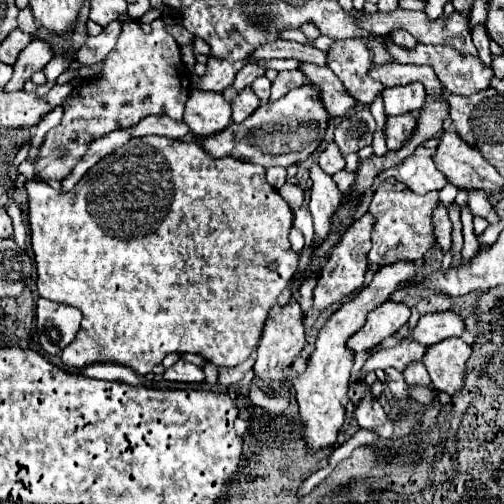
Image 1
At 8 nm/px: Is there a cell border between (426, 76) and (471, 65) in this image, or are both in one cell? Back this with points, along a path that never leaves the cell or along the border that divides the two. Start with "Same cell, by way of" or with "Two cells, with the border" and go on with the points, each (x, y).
Two cells, with the border (396, 61), (399, 64), (418, 64), (433, 67), (435, 74), (439, 77), (439, 80), (444, 84), (446, 92)

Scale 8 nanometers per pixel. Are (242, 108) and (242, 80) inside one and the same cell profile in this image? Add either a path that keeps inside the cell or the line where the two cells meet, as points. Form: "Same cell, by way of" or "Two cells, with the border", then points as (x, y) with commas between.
Two cells, with the border (232, 101), (235, 99), (235, 96), (239, 95), (239, 92), (242, 92), (247, 86), (251, 85)

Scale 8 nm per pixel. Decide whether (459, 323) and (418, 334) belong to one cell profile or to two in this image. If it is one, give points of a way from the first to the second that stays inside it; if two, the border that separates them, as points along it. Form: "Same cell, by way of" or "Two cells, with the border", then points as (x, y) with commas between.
Same cell, by way of (439, 330)

